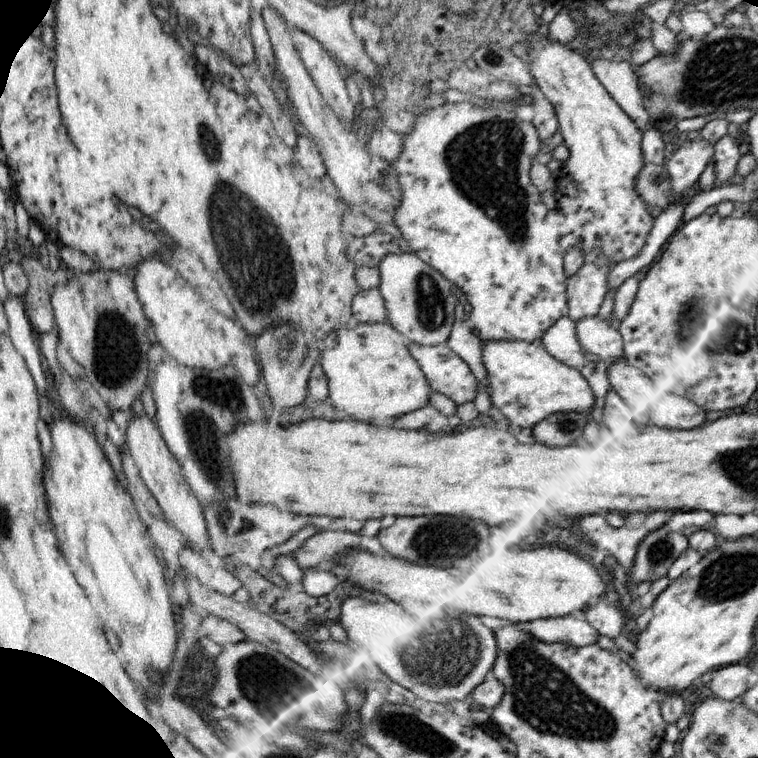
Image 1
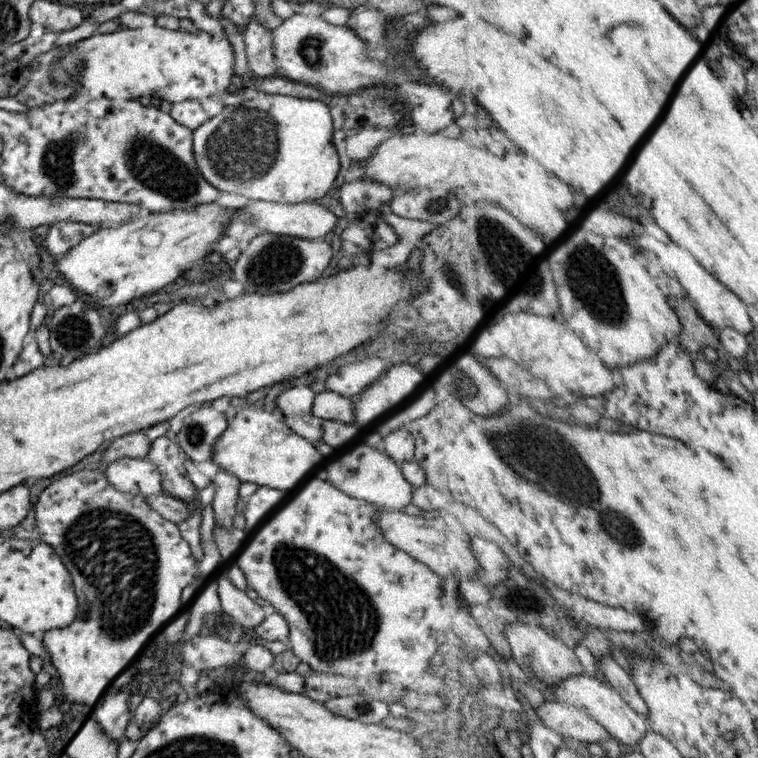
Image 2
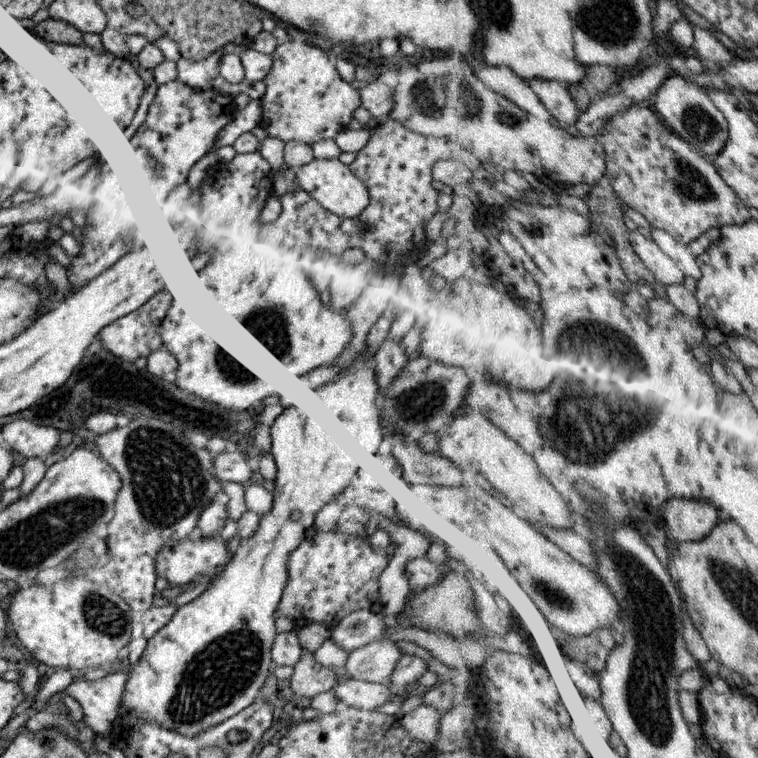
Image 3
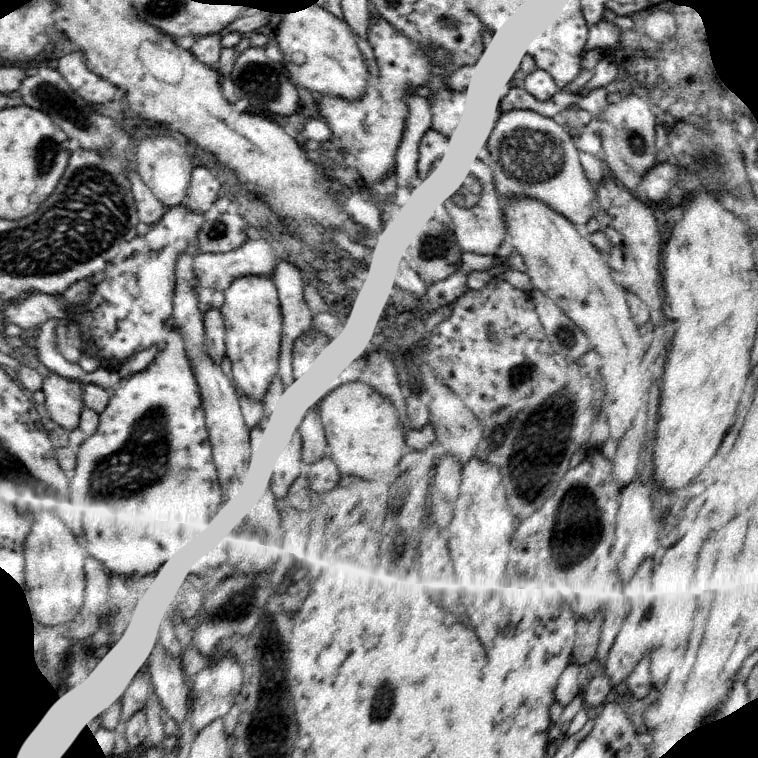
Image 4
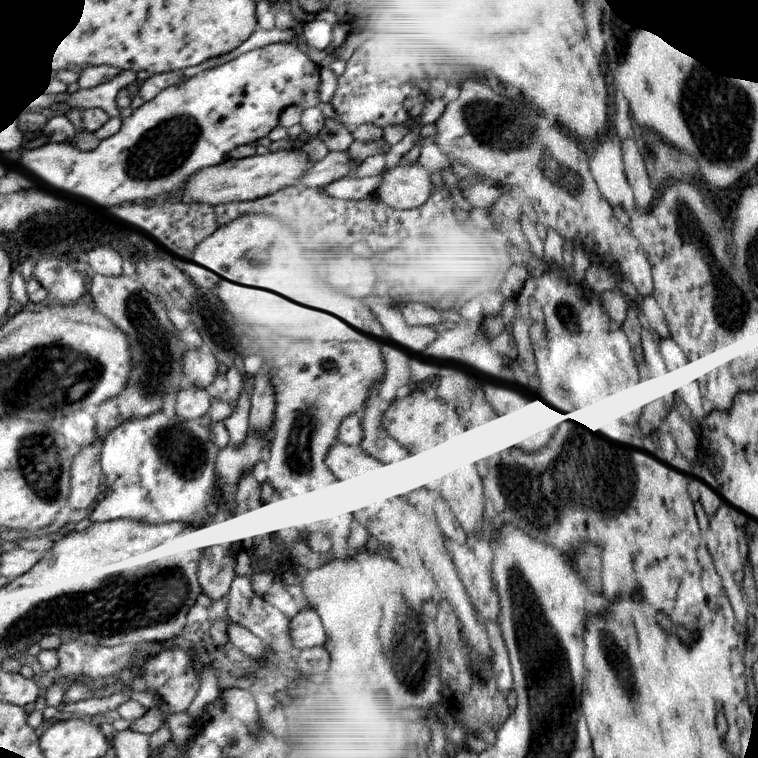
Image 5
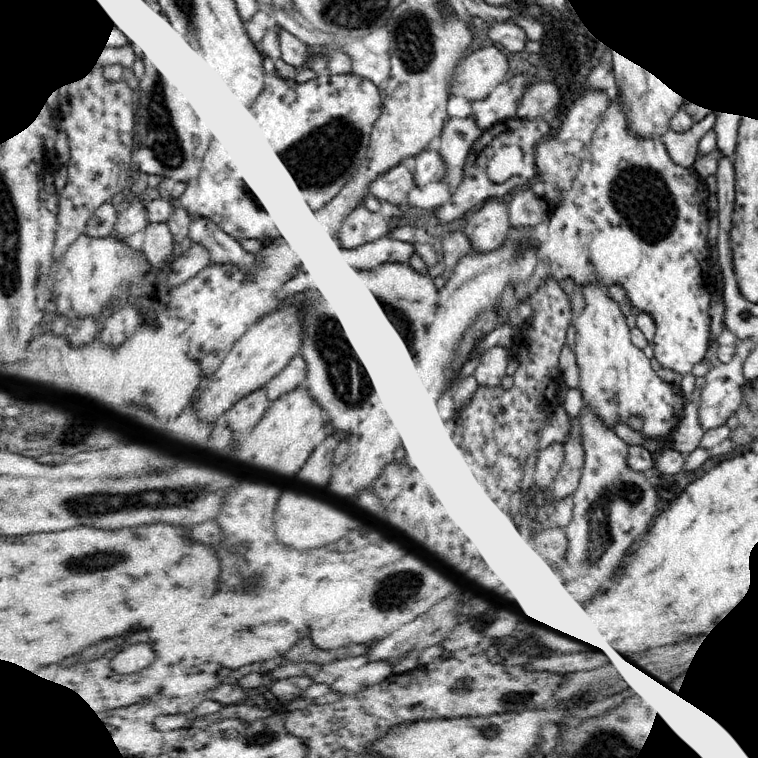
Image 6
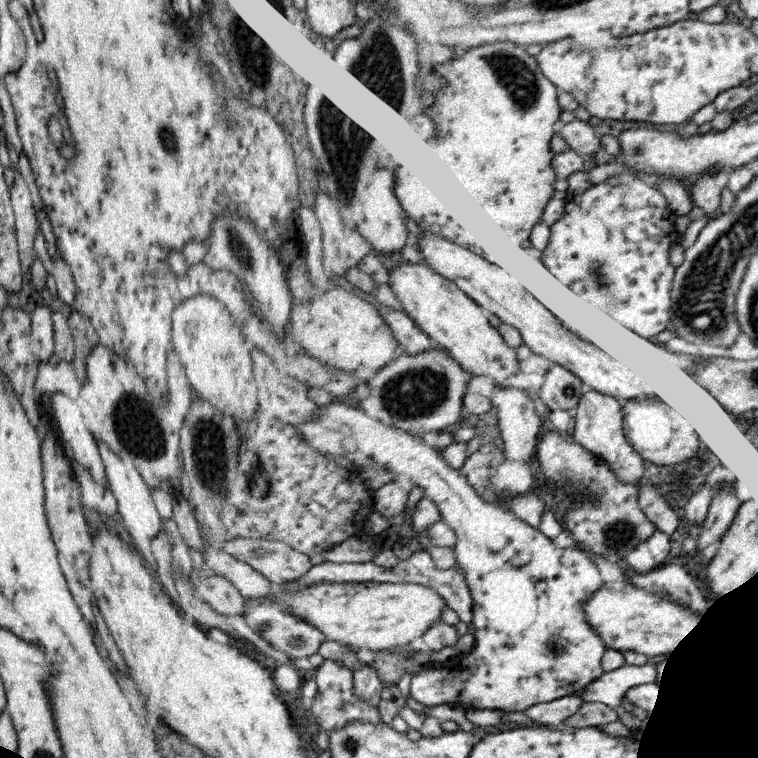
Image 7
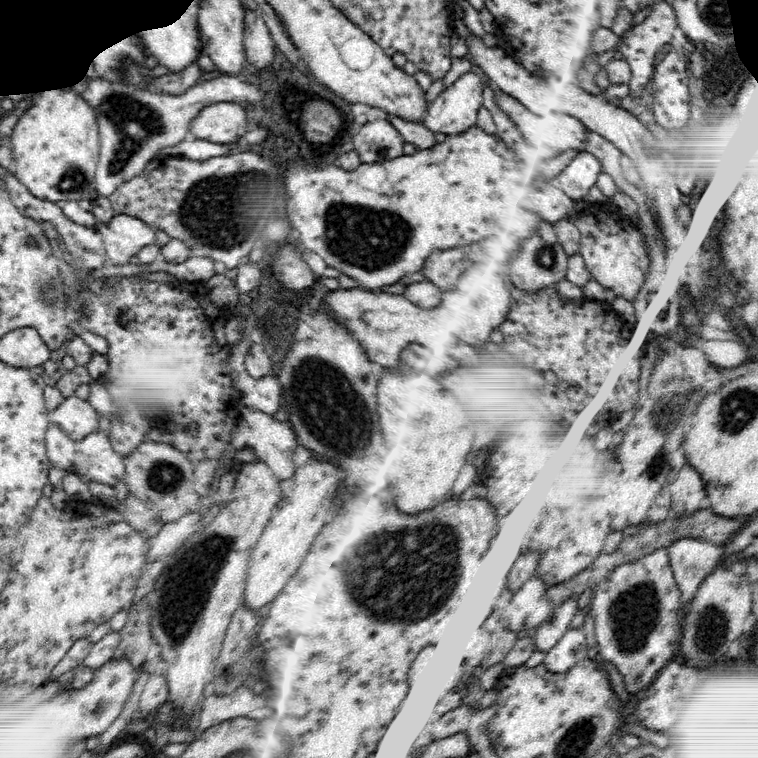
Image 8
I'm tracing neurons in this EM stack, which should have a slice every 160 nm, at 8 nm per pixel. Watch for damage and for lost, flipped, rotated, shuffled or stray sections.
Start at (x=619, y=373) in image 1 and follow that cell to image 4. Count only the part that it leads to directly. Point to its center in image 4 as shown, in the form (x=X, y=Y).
(x=162, y=165)

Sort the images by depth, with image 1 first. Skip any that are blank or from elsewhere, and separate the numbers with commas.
1, 2, 4, 7, 6, 5, 3, 8

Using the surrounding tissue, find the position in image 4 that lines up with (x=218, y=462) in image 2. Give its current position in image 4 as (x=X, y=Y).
(x=213, y=252)

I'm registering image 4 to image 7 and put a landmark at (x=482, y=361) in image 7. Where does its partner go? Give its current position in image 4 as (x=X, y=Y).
(x=260, y=319)

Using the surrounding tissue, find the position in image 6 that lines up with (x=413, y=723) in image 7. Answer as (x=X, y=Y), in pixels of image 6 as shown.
(x=716, y=361)

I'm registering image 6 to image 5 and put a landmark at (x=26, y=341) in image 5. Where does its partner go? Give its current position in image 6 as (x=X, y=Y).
(x=451, y=15)

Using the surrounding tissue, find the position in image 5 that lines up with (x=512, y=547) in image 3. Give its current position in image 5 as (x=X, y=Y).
(x=443, y=584)

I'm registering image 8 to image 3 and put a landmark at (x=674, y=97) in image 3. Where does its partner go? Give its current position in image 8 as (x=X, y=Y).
(x=734, y=606)

